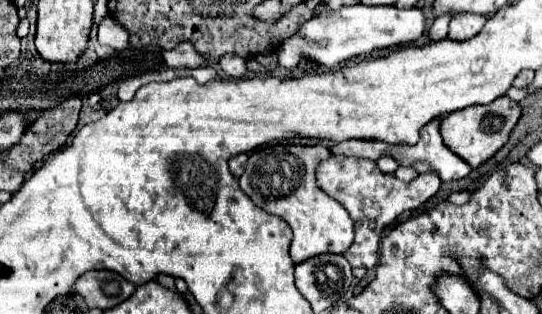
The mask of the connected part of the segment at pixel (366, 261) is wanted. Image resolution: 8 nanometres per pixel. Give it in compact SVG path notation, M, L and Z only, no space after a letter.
M333 155L325 159L317 167L317 185L337 199L351 215L355 223L355 241L353 245L343 253L343 257L351 263L351 267L375 267L379 261L379 241L383 229L393 223L403 211L413 211L427 199L431 199L439 187L441 179L437 171L427 171L417 175L411 183L399 181L395 175L381 173L375 161L369 159L357 159L357 157L341 157Z

